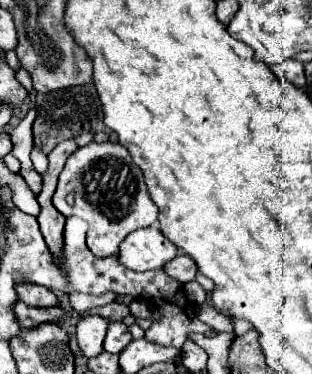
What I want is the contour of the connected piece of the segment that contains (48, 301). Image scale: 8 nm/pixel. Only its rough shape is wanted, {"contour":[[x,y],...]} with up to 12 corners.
{"contour":[[36,284],[16,290],[24,304],[34,308],[60,306],[52,290]]}

